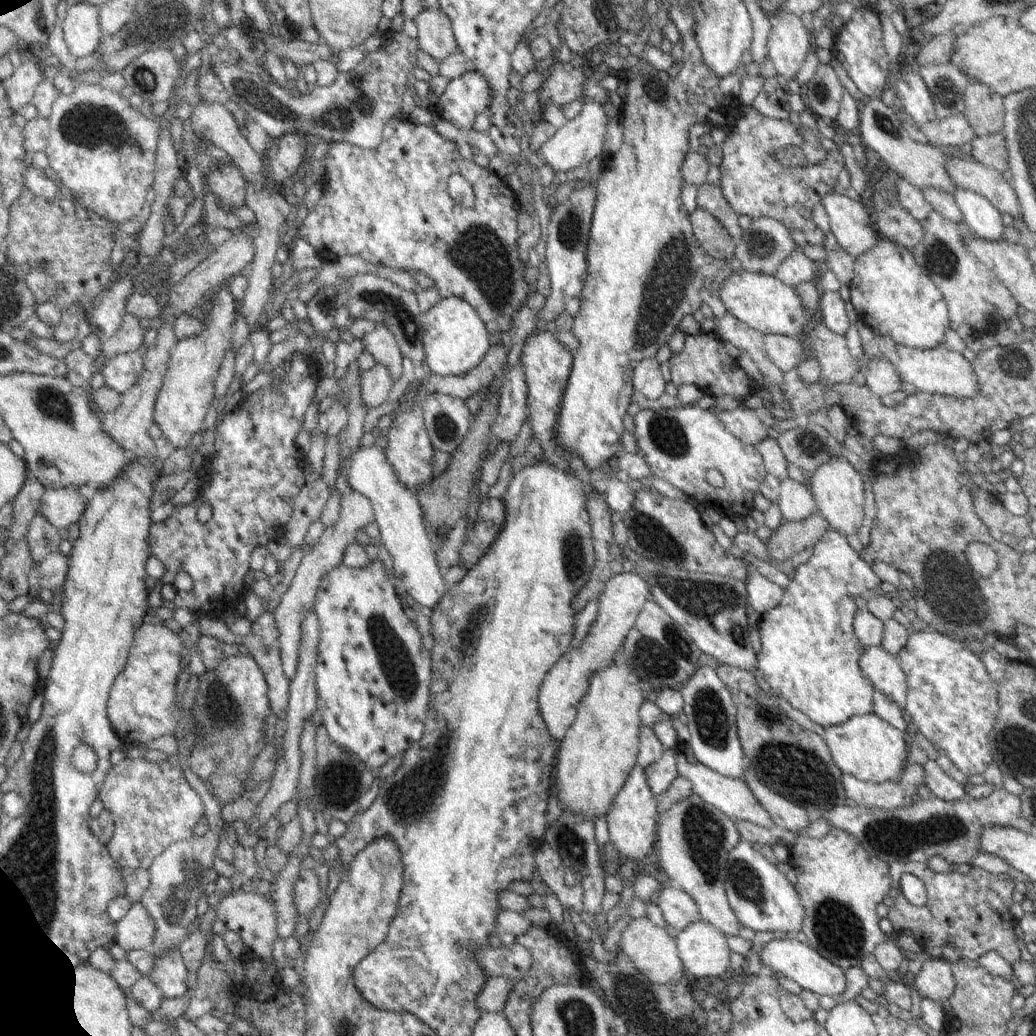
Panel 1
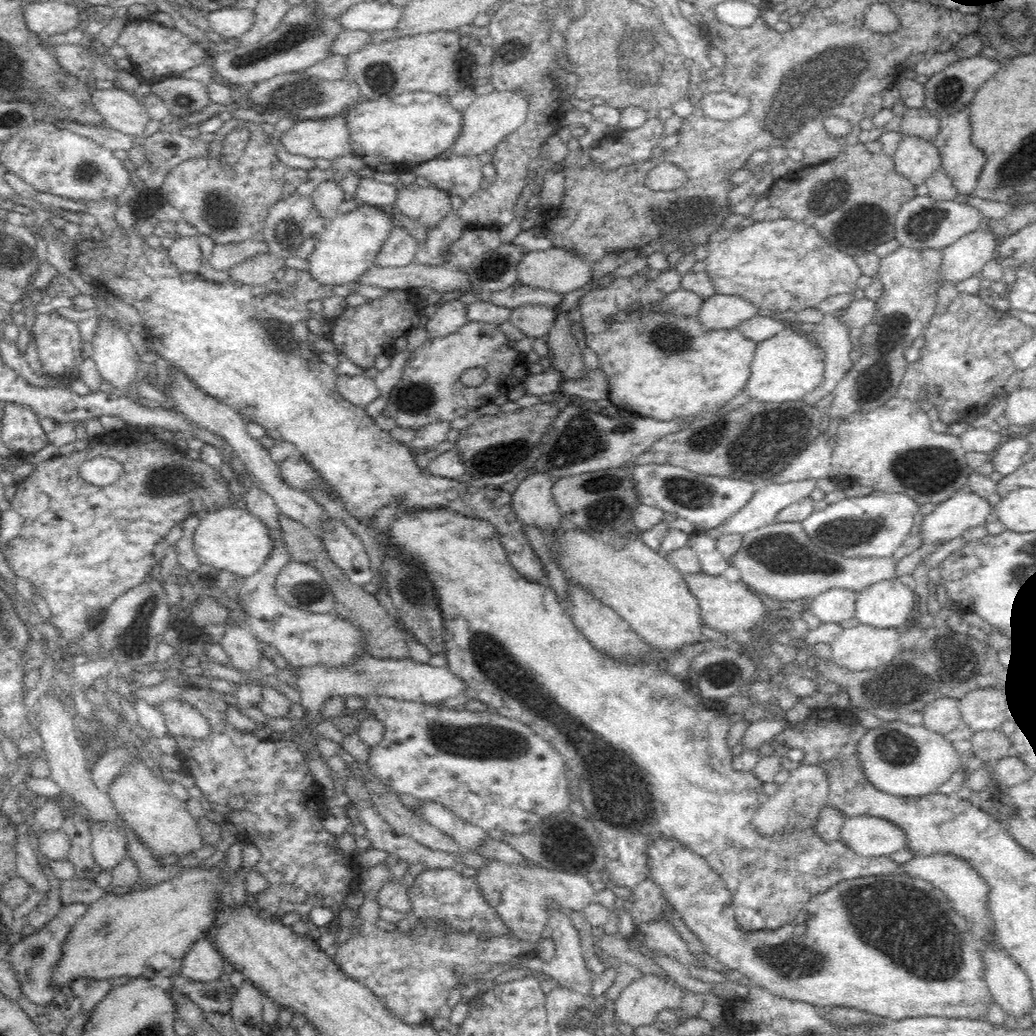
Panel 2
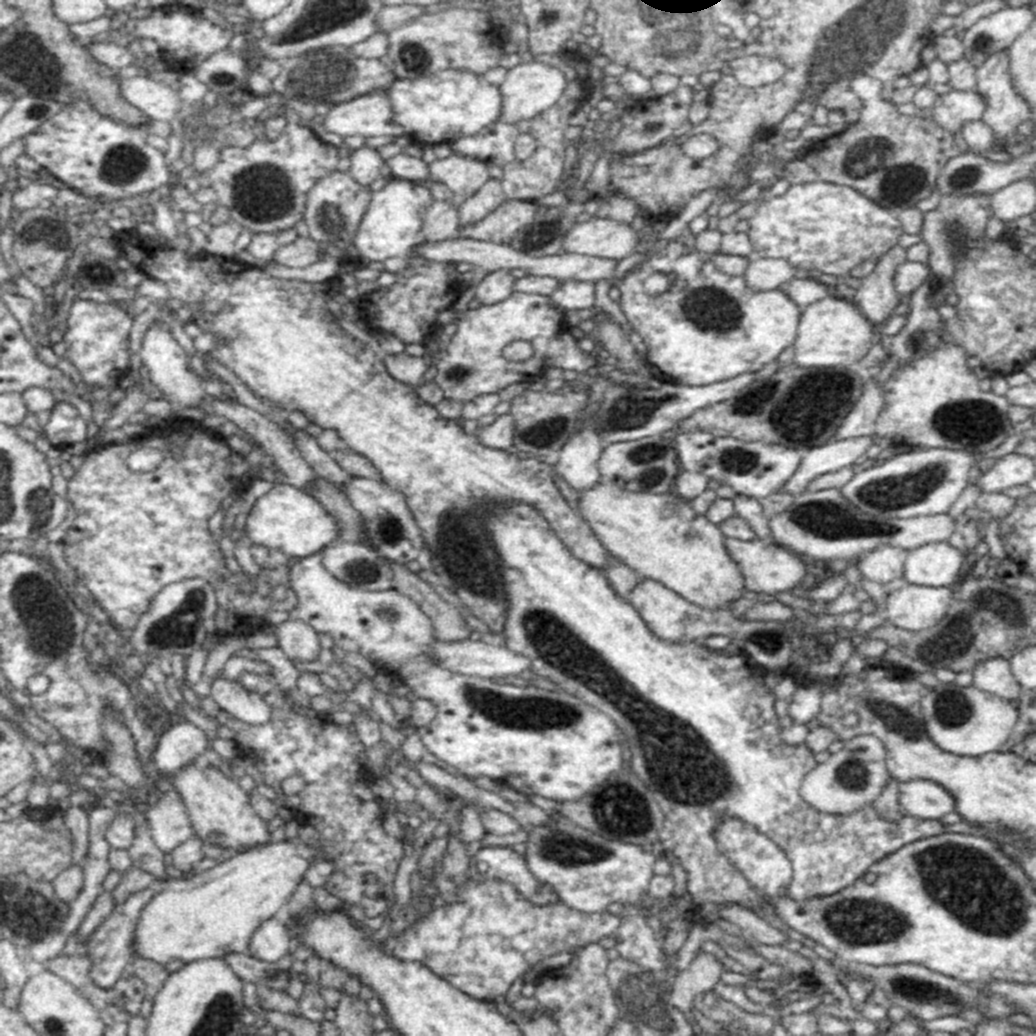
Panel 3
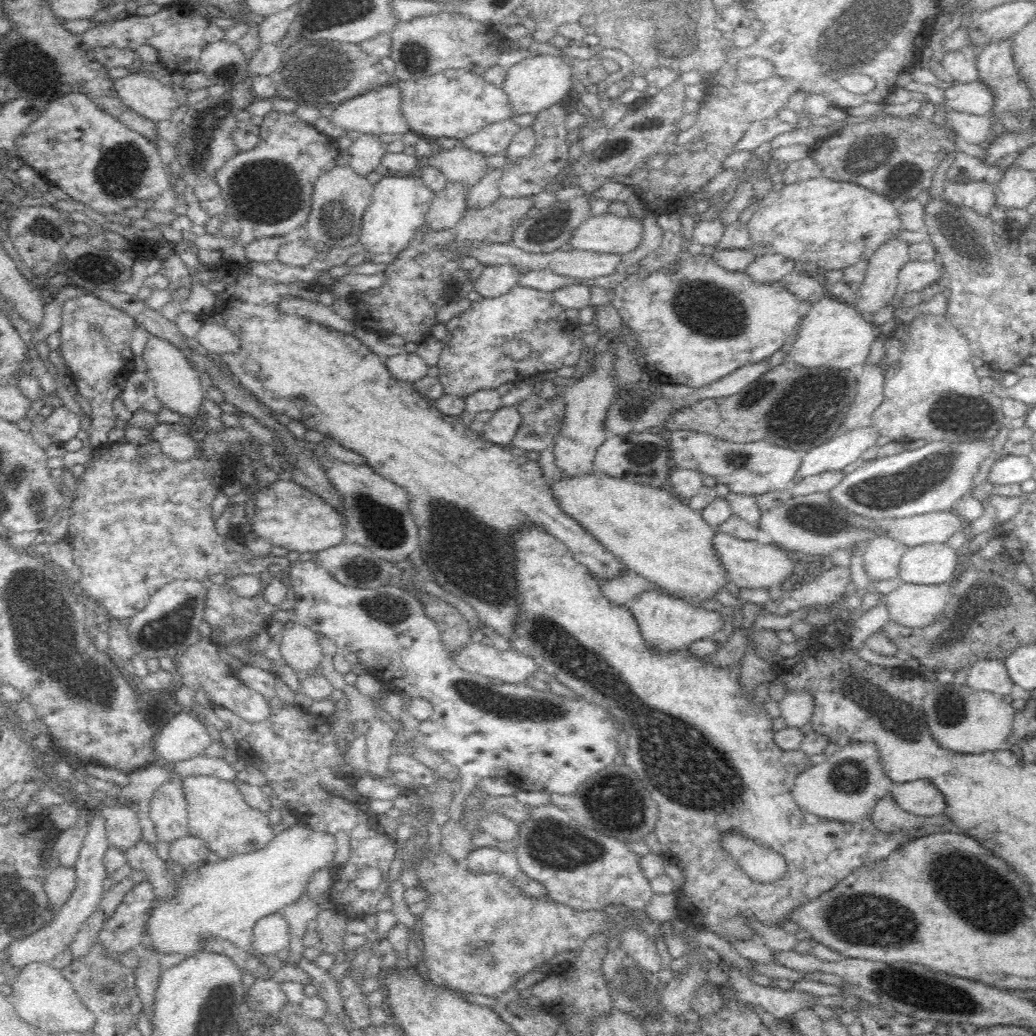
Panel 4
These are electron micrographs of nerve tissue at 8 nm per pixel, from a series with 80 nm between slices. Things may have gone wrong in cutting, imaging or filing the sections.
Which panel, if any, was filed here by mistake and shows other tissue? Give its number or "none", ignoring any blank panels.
none

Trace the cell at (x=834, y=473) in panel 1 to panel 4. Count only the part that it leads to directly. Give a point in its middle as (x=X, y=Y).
(x=612, y=234)

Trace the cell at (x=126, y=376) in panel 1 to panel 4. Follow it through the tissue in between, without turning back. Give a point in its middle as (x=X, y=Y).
(x=169, y=814)

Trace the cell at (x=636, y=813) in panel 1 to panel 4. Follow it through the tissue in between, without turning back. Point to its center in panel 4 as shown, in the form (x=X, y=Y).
(x=750, y=566)

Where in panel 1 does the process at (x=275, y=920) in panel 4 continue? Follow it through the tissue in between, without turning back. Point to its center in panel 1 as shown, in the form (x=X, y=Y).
(x=60, y=508)

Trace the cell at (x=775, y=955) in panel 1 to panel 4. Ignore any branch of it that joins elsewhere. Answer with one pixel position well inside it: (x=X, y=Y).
(x=1014, y=469)

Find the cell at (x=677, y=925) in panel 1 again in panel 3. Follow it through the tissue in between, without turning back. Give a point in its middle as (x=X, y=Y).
(x=887, y=565)

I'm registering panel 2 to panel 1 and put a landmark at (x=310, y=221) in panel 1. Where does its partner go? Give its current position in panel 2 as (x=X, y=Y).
(x=60, y=619)

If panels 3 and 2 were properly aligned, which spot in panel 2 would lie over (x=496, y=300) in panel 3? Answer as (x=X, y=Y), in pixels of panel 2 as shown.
(x=453, y=323)

